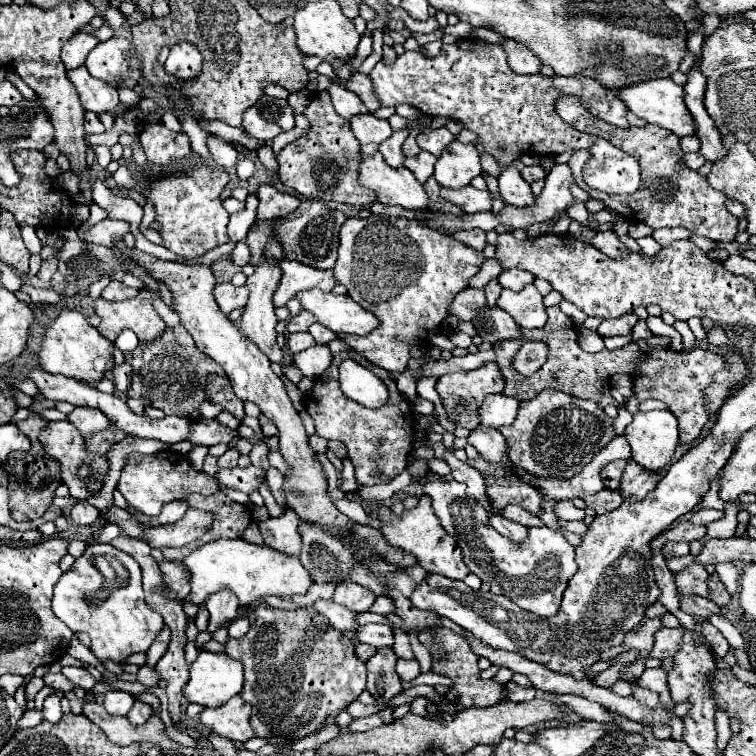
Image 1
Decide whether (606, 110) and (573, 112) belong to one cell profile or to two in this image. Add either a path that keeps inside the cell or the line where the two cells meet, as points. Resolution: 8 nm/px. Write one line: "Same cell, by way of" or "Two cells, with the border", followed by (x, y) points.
Two cells, with the border (561, 97), (566, 95), (578, 96), (581, 102), (583, 102), (583, 106), (588, 108), (590, 113), (599, 117), (602, 121), (617, 127)

